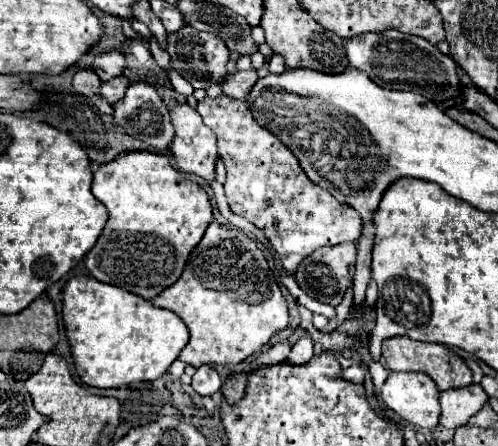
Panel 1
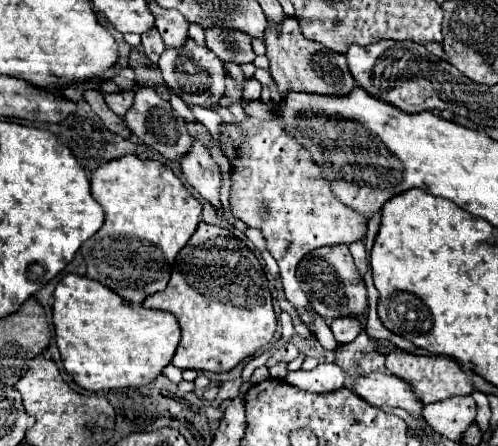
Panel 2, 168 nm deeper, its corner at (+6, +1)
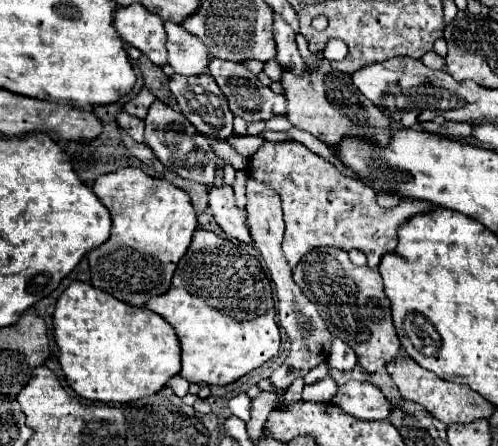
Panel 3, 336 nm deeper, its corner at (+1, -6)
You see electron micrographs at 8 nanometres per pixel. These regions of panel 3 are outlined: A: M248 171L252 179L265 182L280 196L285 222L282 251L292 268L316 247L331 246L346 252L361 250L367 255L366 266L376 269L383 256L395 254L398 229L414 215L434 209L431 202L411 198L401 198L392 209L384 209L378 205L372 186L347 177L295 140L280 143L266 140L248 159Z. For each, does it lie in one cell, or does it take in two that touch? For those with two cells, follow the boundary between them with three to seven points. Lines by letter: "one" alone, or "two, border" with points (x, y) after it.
A: one

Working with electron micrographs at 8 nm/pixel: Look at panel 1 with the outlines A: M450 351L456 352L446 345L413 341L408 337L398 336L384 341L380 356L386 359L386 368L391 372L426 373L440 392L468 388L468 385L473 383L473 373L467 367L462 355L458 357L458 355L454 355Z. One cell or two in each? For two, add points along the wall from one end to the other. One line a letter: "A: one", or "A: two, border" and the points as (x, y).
A: one

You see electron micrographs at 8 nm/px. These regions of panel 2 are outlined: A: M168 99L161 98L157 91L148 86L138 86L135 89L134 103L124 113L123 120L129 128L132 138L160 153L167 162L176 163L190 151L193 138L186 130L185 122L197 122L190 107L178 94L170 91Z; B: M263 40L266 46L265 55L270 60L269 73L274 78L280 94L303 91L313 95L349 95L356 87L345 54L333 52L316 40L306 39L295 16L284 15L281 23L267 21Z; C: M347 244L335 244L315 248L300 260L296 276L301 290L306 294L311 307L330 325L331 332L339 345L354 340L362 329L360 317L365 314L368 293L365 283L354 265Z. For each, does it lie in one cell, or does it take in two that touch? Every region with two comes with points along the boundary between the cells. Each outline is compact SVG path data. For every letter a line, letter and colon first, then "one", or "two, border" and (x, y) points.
A: two, border (168, 99), (171, 107), (185, 121)
B: one
C: two, border (359, 318), (354, 315), (345, 315), (328, 322)

